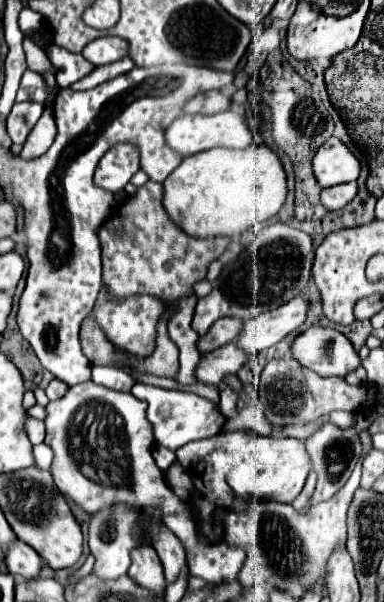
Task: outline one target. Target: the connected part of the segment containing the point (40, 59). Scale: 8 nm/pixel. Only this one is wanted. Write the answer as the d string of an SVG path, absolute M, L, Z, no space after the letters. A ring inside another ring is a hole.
M29 37L23 39L23 49L25 49L25 53L29 53L29 63L31 63L31 69L33 71L37 71L37 73L45 73L45 71L55 73L53 65L49 63L47 55L43 53L43 49L37 47Z

